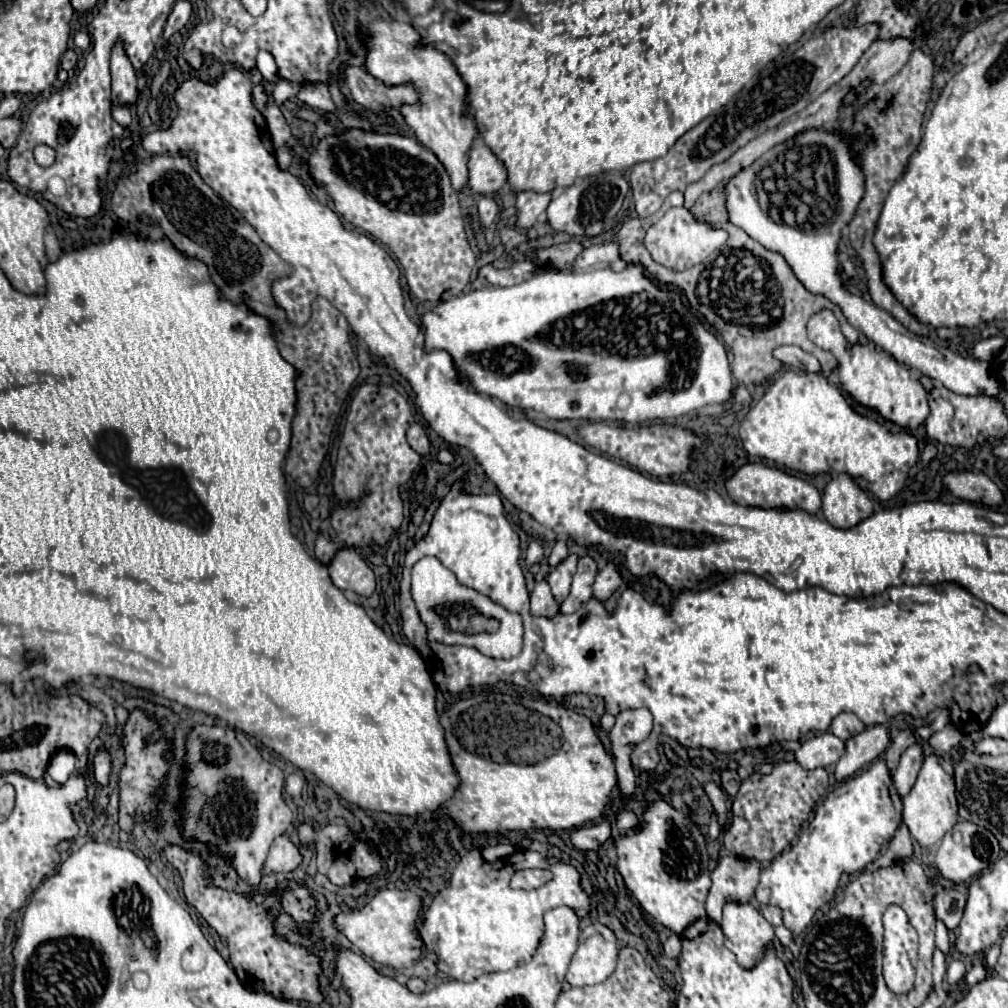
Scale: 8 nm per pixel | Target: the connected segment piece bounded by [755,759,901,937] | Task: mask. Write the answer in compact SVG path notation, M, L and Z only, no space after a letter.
M877 759L863 773L857 773L833 789L813 811L809 825L799 833L795 845L769 861L761 873L755 897L759 905L777 905L783 911L783 923L797 937L819 907L831 901L841 873L859 873L867 867L881 847L889 843L901 823L901 797L891 781L883 759Z

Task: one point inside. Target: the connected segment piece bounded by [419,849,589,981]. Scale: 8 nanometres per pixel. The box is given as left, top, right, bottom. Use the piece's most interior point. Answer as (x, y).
(477, 924)

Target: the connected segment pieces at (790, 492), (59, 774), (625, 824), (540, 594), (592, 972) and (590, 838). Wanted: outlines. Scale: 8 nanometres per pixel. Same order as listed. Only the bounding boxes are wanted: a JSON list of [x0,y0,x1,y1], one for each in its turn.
[[725,463,821,513],[47,749,75,783],[615,809,639,831],[531,579,559,617],[567,923,617,987],[571,821,611,849]]

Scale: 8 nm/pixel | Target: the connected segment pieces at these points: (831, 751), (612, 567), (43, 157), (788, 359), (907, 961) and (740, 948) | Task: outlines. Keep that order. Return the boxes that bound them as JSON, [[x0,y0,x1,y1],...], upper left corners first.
[[795,733,845,769],[593,563,623,601],[35,145,55,167],[773,347,819,371],[883,905,918,993],[721,901,775,969]]

